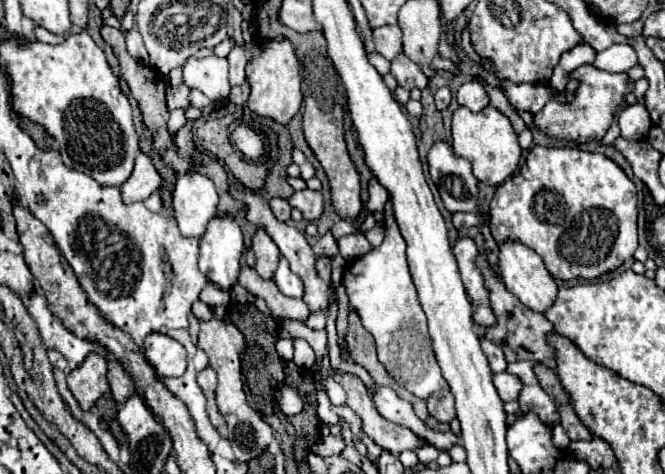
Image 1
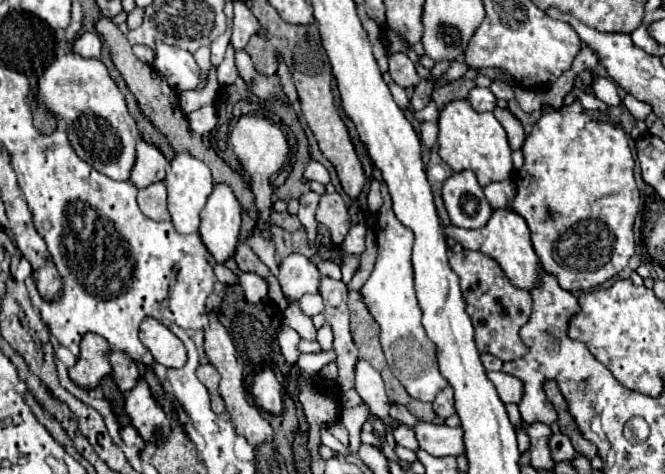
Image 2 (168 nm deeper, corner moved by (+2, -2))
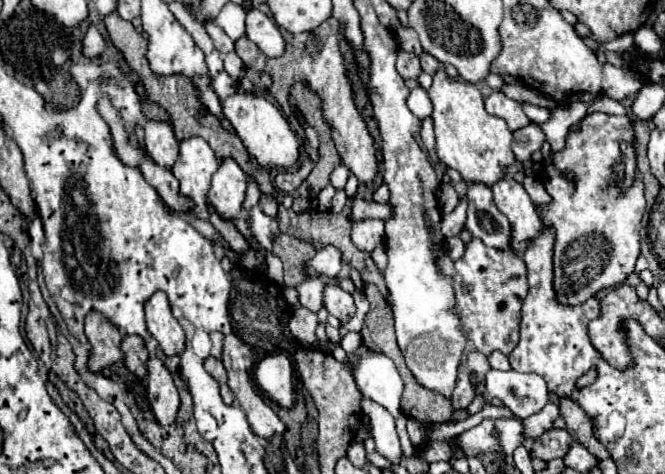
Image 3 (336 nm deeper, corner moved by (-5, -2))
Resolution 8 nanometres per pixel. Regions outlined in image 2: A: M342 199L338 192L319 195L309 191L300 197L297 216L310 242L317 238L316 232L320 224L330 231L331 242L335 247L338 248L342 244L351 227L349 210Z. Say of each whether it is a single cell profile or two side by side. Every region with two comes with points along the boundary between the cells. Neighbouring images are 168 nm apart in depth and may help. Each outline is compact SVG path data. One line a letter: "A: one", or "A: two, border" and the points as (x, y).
A: two, border (321, 195), (314, 216), (318, 225)

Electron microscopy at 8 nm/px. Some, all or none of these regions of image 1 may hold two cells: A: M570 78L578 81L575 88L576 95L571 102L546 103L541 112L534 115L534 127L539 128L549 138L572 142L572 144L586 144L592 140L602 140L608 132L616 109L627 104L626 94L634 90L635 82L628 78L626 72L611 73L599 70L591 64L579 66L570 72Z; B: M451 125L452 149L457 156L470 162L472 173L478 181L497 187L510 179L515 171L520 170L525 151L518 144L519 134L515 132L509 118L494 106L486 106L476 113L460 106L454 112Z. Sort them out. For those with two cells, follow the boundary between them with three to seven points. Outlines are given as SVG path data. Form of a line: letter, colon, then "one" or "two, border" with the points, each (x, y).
A: one
B: one

